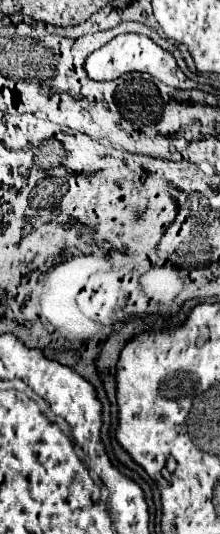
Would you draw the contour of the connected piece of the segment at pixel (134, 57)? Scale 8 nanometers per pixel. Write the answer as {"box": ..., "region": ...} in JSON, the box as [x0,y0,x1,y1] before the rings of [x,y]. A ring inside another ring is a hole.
{"box":[85,34,197,90],"region":[[[121,34],[121,36],[113,38],[101,50],[97,50],[89,56],[89,60],[85,62],[85,72],[93,80],[115,80],[117,76],[121,76],[125,72],[147,72],[147,74],[159,78],[161,82],[165,82],[167,86],[173,86],[173,88],[189,88],[189,90],[197,88],[197,82],[189,80],[179,70],[173,54],[169,54],[167,50],[157,46],[151,38],[141,36],[141,34]]]}

